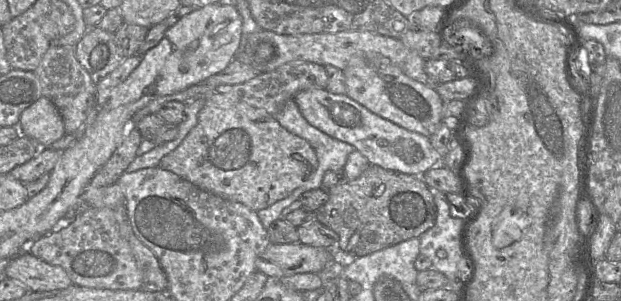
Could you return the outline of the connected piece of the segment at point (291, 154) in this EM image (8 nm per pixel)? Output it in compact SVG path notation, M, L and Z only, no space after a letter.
M213 91L206 97L196 126L182 143L159 163L163 170L175 173L198 188L242 203L255 212L270 207L301 187L314 174L317 166L316 152L308 141L283 128L265 110L221 91Z

